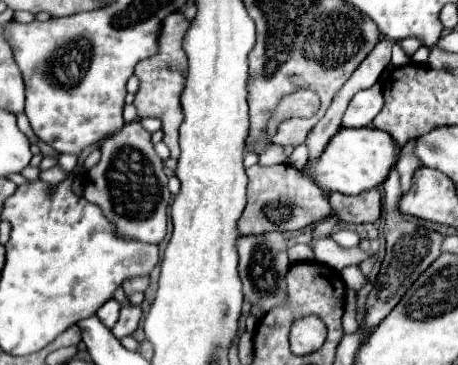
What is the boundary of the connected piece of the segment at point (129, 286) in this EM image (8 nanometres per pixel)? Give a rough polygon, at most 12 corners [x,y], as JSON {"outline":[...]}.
{"outline":[[148,277],[128,279],[124,285],[126,299],[148,287]]}

